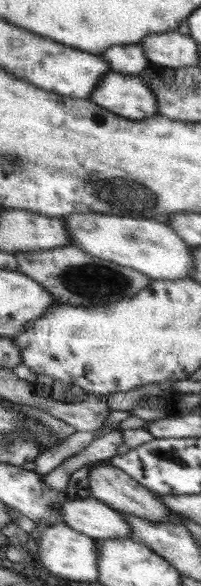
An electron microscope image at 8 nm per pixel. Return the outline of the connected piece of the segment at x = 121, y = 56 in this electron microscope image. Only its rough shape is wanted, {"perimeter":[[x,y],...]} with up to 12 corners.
{"perimeter":[[140,44],[101,54],[110,70],[138,76],[150,63]]}

